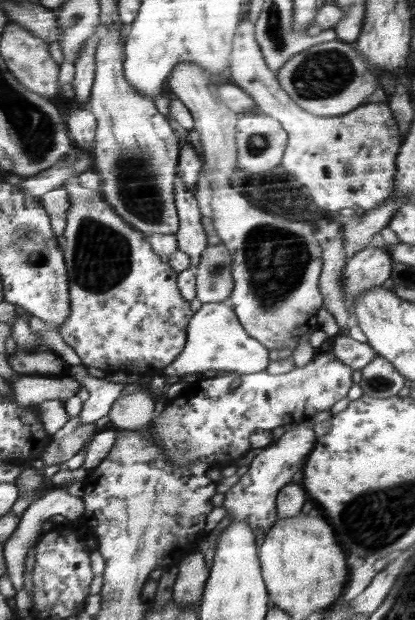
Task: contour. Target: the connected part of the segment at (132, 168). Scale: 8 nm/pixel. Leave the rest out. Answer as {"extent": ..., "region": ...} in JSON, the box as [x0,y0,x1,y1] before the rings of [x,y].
{"extent":[89,27,180,234],"region":[[[101,27],[101,46],[96,52],[95,81],[89,98],[93,114],[97,116],[96,144],[92,148],[94,167],[101,176],[98,192],[130,226],[151,234],[176,234],[180,228],[180,216],[176,205],[176,176],[178,140],[168,122],[156,108],[154,101],[138,92],[125,77],[125,43],[116,28]]]}

